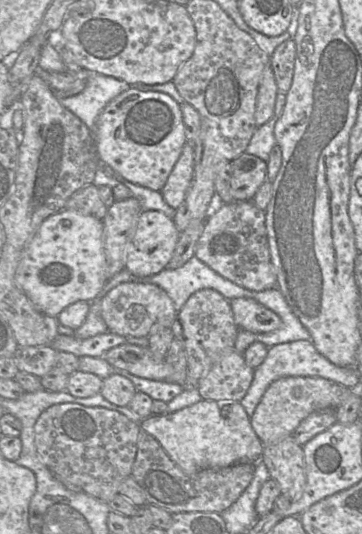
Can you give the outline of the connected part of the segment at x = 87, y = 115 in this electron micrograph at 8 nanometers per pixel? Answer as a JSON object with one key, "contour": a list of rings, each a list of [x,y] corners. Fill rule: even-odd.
{"contour":[[[81,69],[77,79],[85,79],[84,90],[76,95],[59,99],[62,106],[76,115],[93,133],[96,121],[105,106],[116,96],[129,90],[131,85],[123,80]]]}

